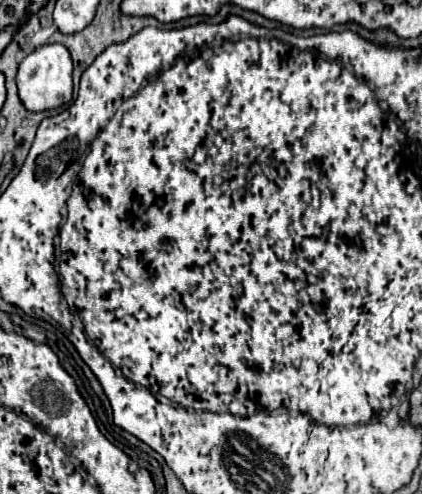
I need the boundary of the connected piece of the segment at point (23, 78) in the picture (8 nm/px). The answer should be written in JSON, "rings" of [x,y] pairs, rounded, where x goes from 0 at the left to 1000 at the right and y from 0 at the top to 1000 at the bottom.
{"rings":[[[102,91],[69,107],[50,128],[40,144],[40,176],[45,176],[45,200],[59,213],[64,225],[107,225],[107,221],[135,221],[168,204],[173,192],[173,164],[168,164],[173,128],[164,115],[164,103],[149,91]]]}

